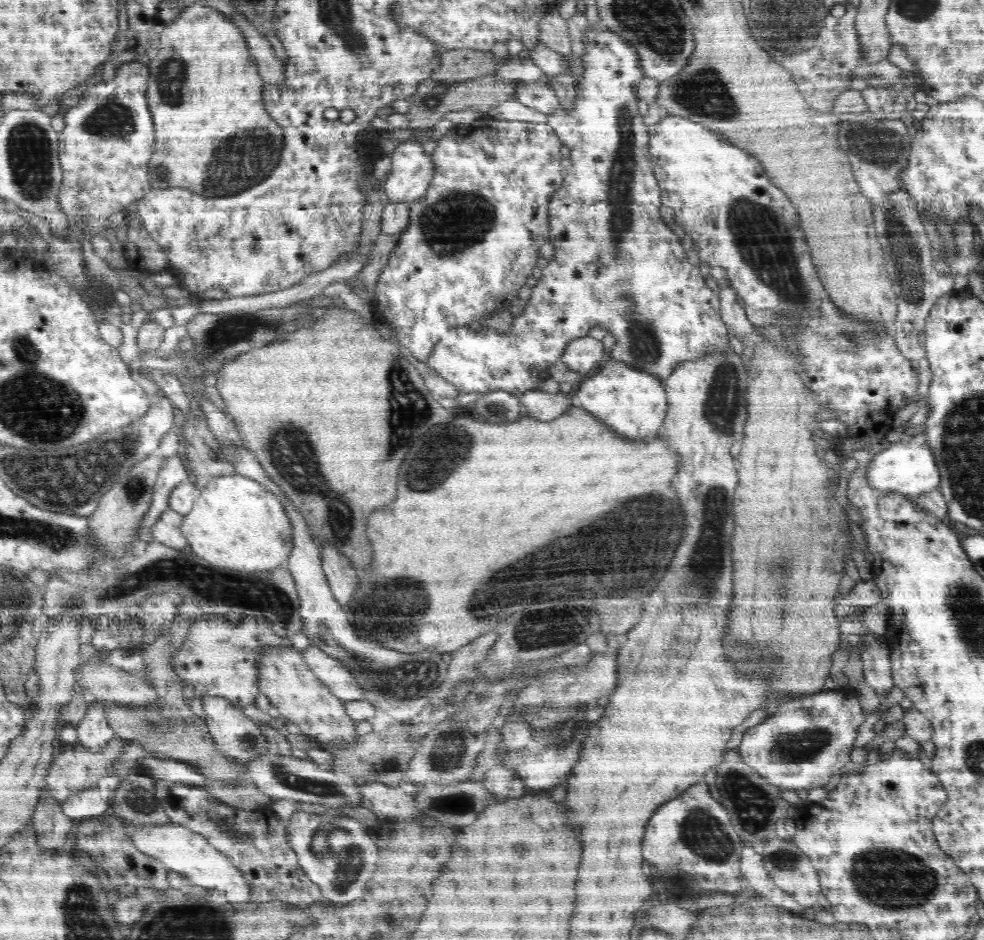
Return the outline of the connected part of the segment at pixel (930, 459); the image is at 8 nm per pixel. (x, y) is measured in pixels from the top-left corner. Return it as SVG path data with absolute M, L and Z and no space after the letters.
M923 441L889 443L887 448L879 452L867 464L868 485L881 492L897 492L907 498L915 498L929 490L936 489L940 484L939 470L931 448Z

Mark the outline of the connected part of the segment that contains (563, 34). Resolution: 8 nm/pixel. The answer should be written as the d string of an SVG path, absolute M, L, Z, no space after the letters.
M557 8L549 11L544 18L540 19L539 42L544 47L561 54L568 62L572 60L572 50L570 49L570 35L566 20L560 16Z

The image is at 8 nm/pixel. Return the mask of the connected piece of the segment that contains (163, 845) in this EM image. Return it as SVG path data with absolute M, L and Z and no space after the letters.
M166 824L166 826L148 826L148 828L130 828L128 836L132 844L146 856L159 860L168 870L178 872L210 890L218 892L232 892L240 896L240 902L250 900L250 888L244 882L244 876L238 868L232 866L230 859L211 845L211 842L204 836L176 824Z

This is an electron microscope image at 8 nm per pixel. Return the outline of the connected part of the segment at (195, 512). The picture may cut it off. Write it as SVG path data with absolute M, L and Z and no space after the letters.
M220 475L206 482L208 486L200 487L200 496L194 501L194 508L190 514L183 516L182 534L188 541L192 552L214 566L224 566L230 570L246 570L246 572L264 572L285 566L292 552L293 532L292 523L282 508L282 502L266 490L256 480L246 476Z

